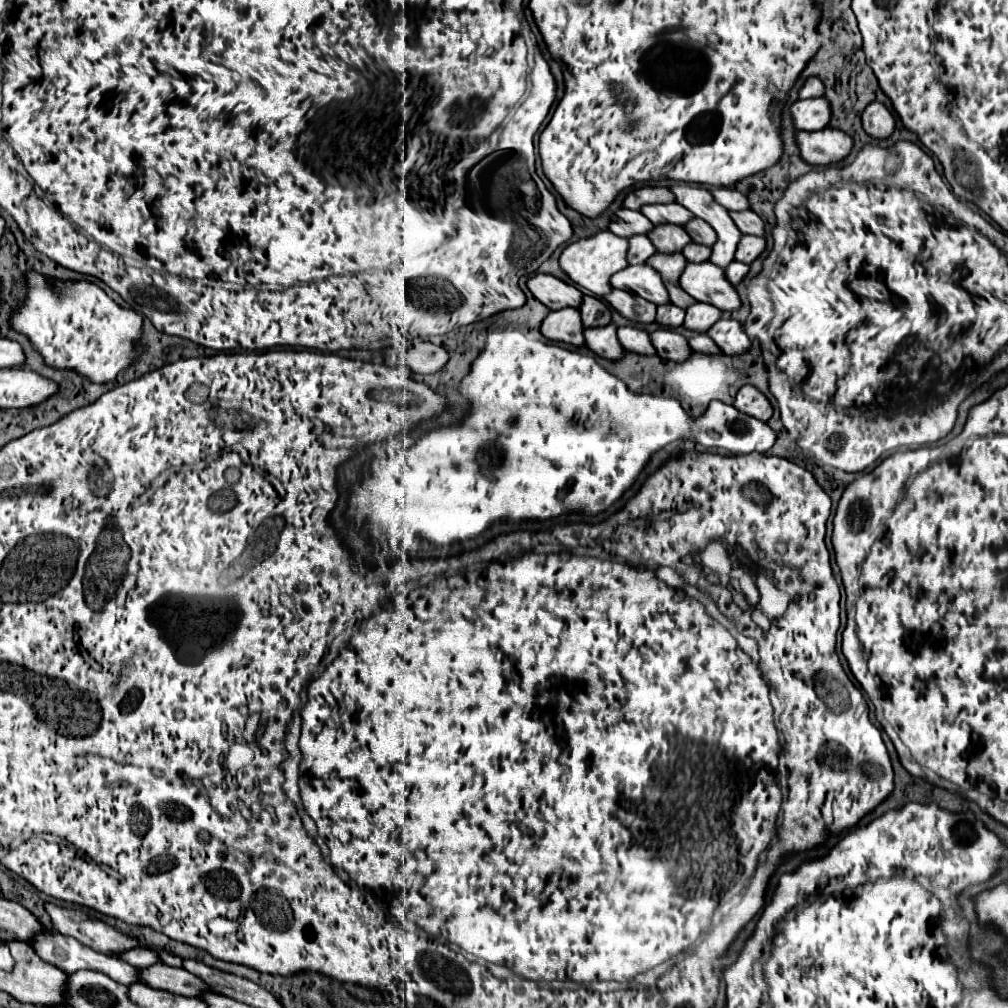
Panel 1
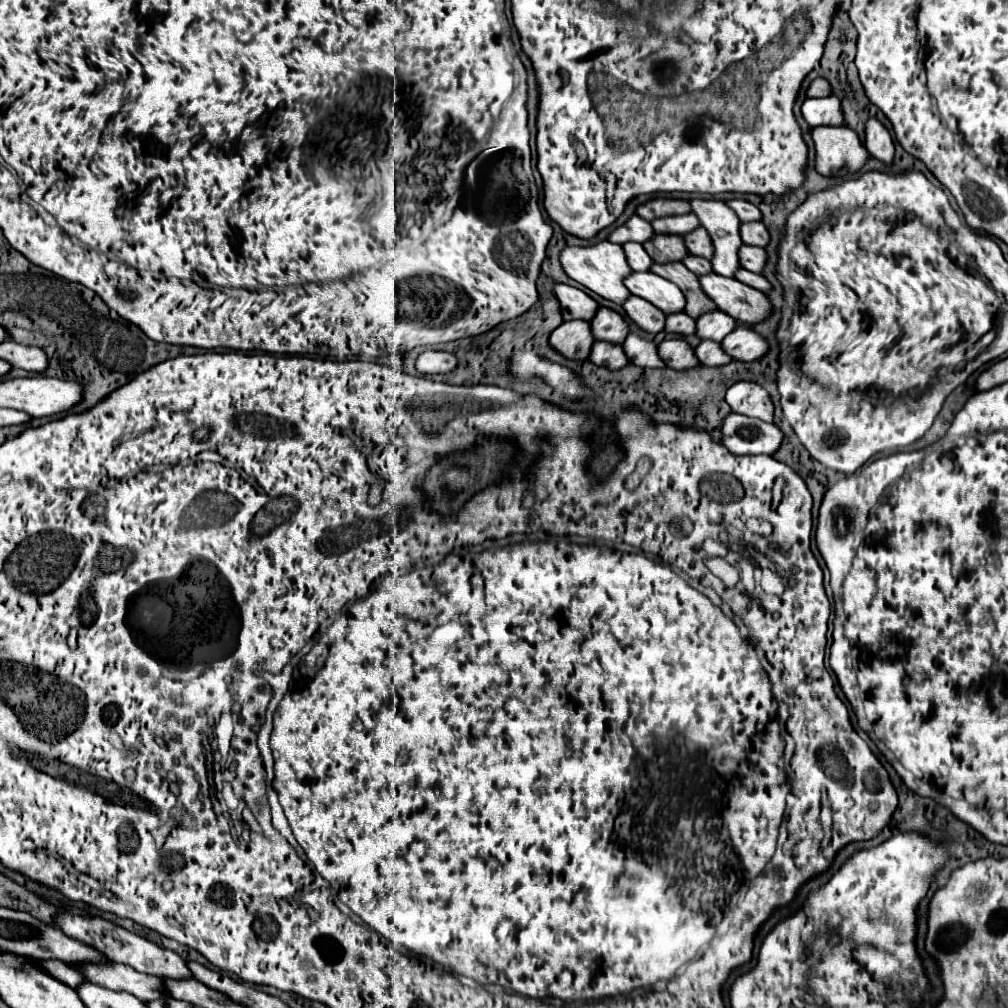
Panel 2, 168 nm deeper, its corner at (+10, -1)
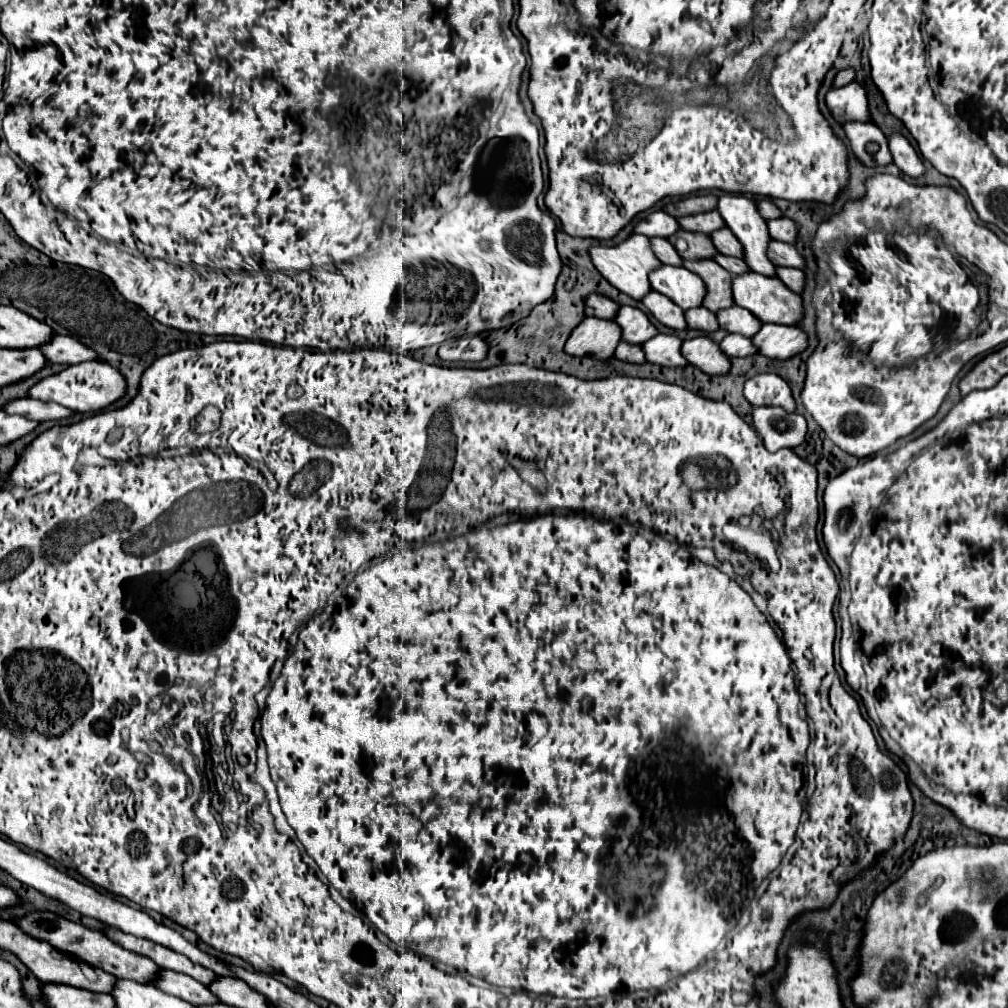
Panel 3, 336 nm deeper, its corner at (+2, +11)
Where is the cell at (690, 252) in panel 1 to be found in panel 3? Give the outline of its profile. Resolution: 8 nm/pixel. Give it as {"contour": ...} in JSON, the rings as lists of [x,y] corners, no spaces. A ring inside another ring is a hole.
{"contour":[[[717,255],[717,257],[715,257],[715,261],[717,261],[721,267],[725,267],[729,273],[733,273],[733,275],[743,275],[743,273],[751,271],[751,269],[749,269],[749,265],[747,265],[743,259],[737,259],[737,257]]]}

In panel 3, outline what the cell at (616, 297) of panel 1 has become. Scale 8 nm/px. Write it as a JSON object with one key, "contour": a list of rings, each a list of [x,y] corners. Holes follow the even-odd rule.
{"contour":[[[651,291],[649,295],[643,297],[641,303],[643,303],[643,305],[653,313],[653,317],[655,317],[659,323],[663,323],[665,327],[677,329],[677,331],[687,329],[685,311],[683,311],[681,307],[677,307],[669,297]]]}

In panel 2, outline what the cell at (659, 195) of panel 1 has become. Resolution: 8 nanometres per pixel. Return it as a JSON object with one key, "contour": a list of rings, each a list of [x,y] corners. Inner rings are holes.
{"contour":[[[649,199],[647,203],[637,207],[637,215],[643,217],[645,221],[653,221],[657,217],[665,217],[665,215],[679,215],[679,213],[689,213],[689,203],[681,201],[681,199]]]}

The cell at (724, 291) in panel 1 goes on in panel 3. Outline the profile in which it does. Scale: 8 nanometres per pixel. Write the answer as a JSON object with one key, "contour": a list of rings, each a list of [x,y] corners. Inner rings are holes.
{"contour":[[[745,273],[733,279],[733,295],[735,303],[739,307],[745,307],[753,311],[757,317],[761,317],[763,323],[783,323],[783,325],[799,325],[803,319],[803,299],[801,295],[793,293],[785,283],[781,283],[777,277],[765,277],[759,273]]]}

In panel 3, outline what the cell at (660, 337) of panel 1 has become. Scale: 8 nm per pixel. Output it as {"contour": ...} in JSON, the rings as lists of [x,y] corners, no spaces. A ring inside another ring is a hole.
{"contour":[[[695,337],[695,339],[685,341],[681,353],[691,365],[699,367],[703,373],[709,373],[709,375],[729,373],[731,359],[725,357],[719,345],[711,341],[709,337]]]}

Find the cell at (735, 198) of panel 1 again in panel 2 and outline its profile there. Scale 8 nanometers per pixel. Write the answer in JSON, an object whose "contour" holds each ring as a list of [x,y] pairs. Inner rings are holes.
{"contour":[[[731,199],[731,201],[725,201],[735,213],[737,213],[737,217],[745,223],[745,221],[759,221],[761,219],[761,211],[755,207],[755,205],[751,205],[749,201],[745,201],[745,199]]]}

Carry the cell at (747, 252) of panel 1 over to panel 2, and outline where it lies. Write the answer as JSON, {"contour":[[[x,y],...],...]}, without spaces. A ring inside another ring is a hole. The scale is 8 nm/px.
{"contour":[[[743,245],[739,249],[739,261],[741,261],[741,267],[745,267],[747,271],[753,271],[753,273],[761,273],[763,271],[763,265],[765,265],[765,249],[763,247],[749,247],[749,245]]]}

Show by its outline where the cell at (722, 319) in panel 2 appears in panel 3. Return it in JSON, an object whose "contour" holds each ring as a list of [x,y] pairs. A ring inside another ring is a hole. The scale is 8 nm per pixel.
{"contour":[[[733,305],[729,309],[723,309],[717,313],[719,325],[721,329],[729,331],[729,333],[741,333],[745,337],[753,337],[757,333],[757,329],[761,329],[761,321],[747,309]]]}

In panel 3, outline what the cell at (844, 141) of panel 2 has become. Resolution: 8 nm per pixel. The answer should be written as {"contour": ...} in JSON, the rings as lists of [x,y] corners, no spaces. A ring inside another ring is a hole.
{"contour":[[[845,123],[847,139],[855,157],[867,167],[883,167],[893,163],[887,137],[875,123]]]}

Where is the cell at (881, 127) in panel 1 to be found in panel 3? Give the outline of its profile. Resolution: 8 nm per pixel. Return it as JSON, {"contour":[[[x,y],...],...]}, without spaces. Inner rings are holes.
{"contour":[[[893,133],[889,137],[889,149],[891,149],[891,155],[893,155],[893,163],[905,175],[917,179],[917,177],[921,177],[925,173],[921,157],[917,157],[915,149],[909,145],[909,141],[901,133]]]}

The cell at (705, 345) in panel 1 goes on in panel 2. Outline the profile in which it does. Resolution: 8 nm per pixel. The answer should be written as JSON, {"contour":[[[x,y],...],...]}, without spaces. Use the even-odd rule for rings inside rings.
{"contour":[[[701,341],[693,351],[695,351],[699,363],[707,365],[707,367],[719,367],[719,365],[725,365],[731,361],[729,355],[715,341]]]}

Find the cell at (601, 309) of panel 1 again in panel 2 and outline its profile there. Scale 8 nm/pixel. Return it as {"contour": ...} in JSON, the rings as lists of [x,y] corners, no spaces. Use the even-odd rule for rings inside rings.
{"contour":[[[599,307],[593,321],[589,321],[591,333],[597,341],[609,341],[609,343],[623,343],[623,339],[629,333],[627,323],[623,317],[607,307]]]}

